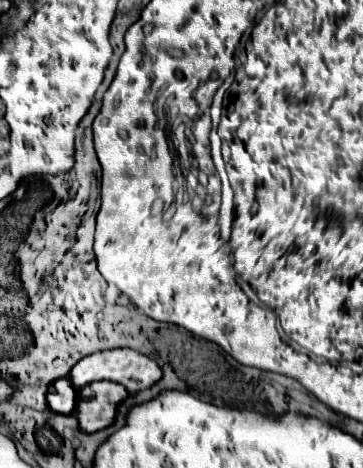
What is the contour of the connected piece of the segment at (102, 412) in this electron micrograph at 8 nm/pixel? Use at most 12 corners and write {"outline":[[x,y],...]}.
{"outline":[[93,382],[77,394],[85,434],[107,428],[127,398],[119,384]]}

